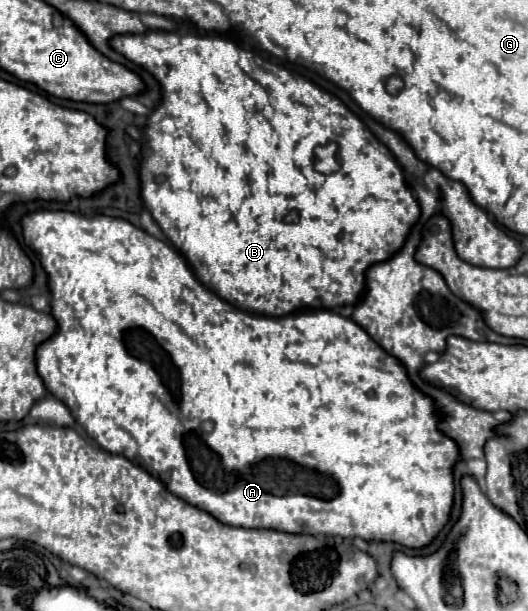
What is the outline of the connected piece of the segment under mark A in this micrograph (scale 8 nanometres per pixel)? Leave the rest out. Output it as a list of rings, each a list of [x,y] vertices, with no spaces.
[[[35,211],[21,219],[21,229],[25,243],[35,251],[47,273],[51,315],[57,321],[57,333],[35,351],[37,373],[41,373],[47,393],[67,405],[75,421],[101,449],[131,459],[165,483],[173,495],[179,495],[183,501],[215,515],[215,519],[227,525],[247,529],[271,527],[277,531],[303,531],[307,535],[323,533],[345,539],[361,537],[365,541],[395,541],[405,547],[425,547],[443,529],[453,505],[455,485],[451,467],[459,459],[459,451],[455,451],[451,439],[443,439],[435,431],[431,399],[409,383],[399,361],[391,359],[355,321],[327,309],[295,311],[285,317],[249,315],[203,287],[185,259],[169,243],[155,239],[125,219],[107,215],[87,217],[71,211]]]

